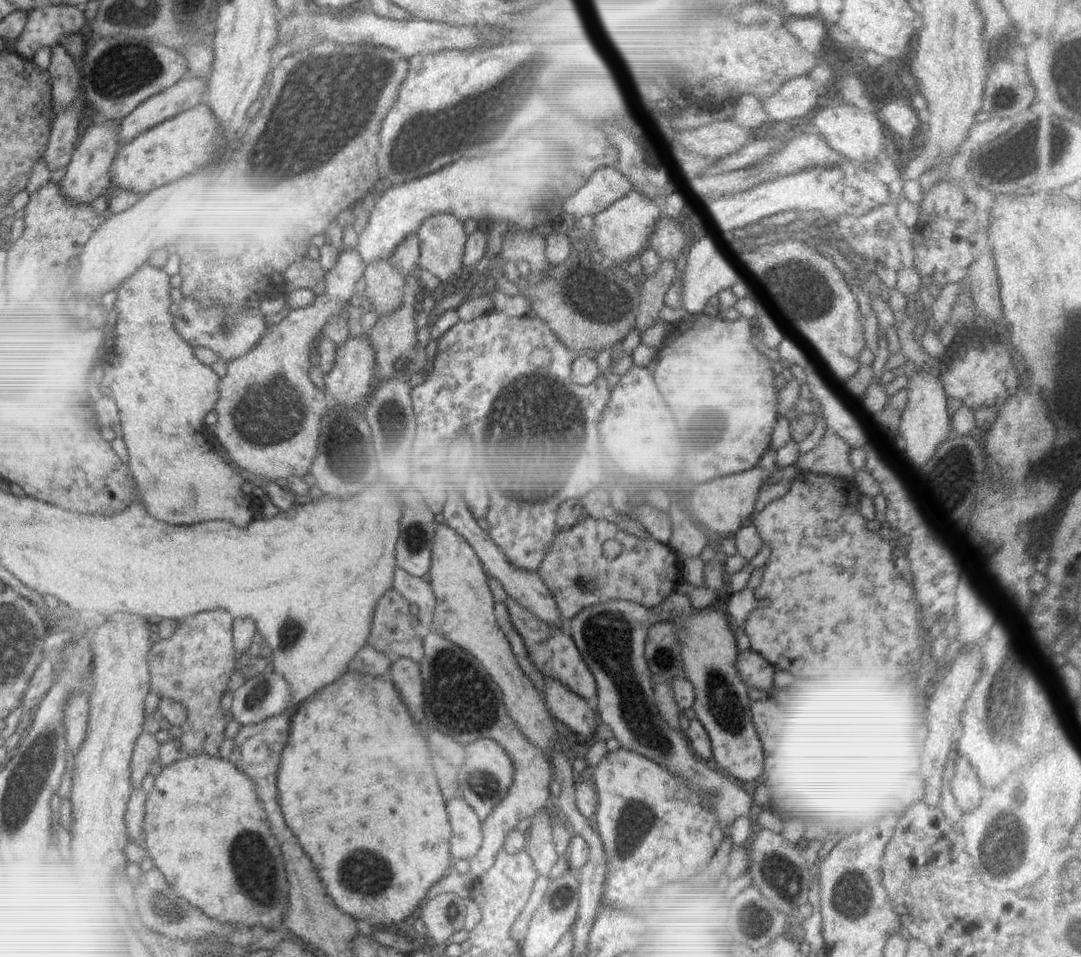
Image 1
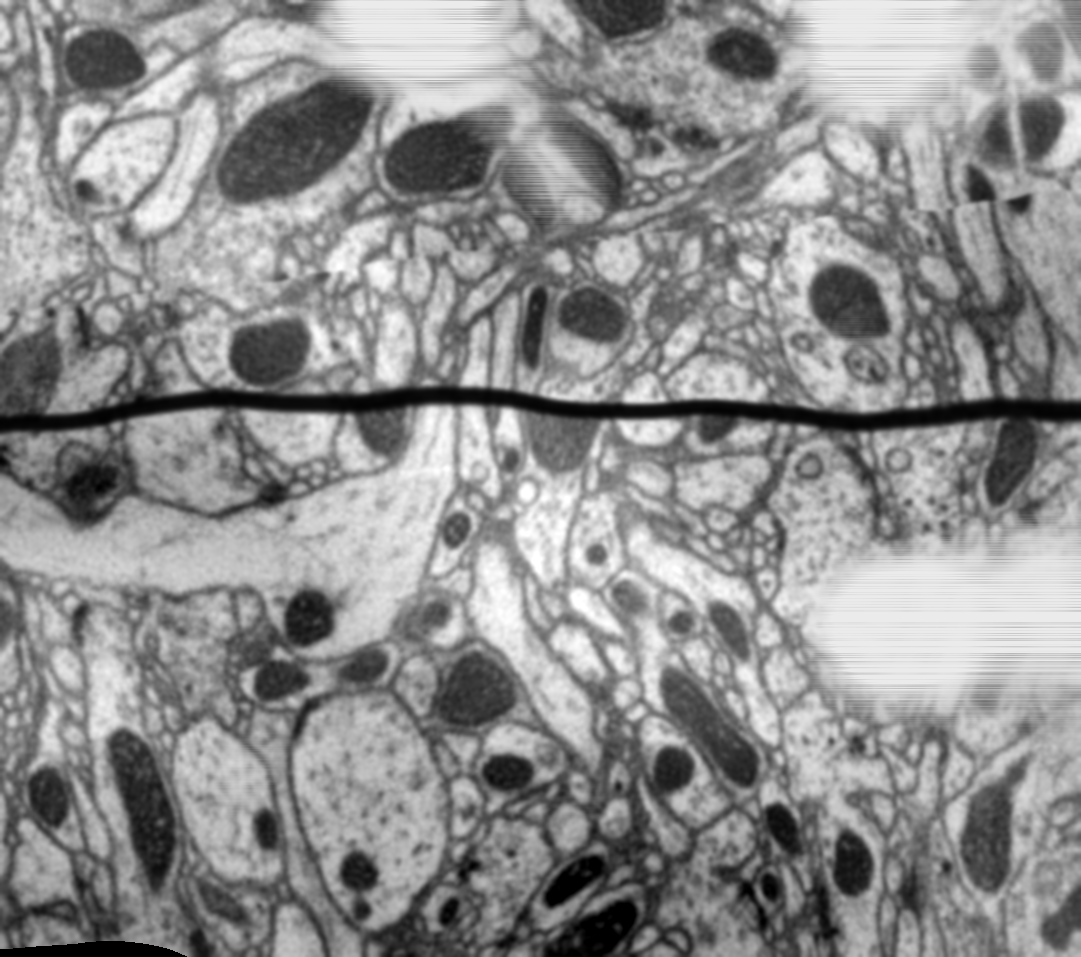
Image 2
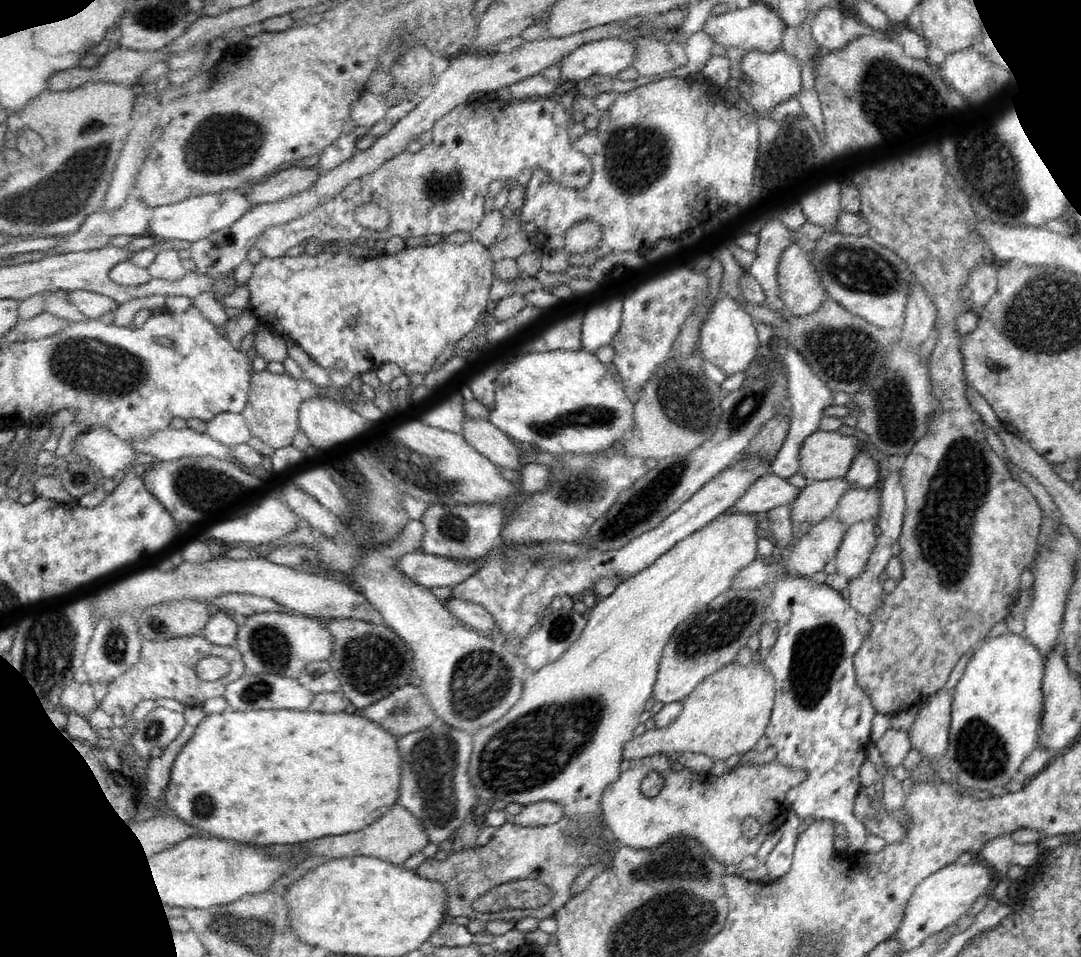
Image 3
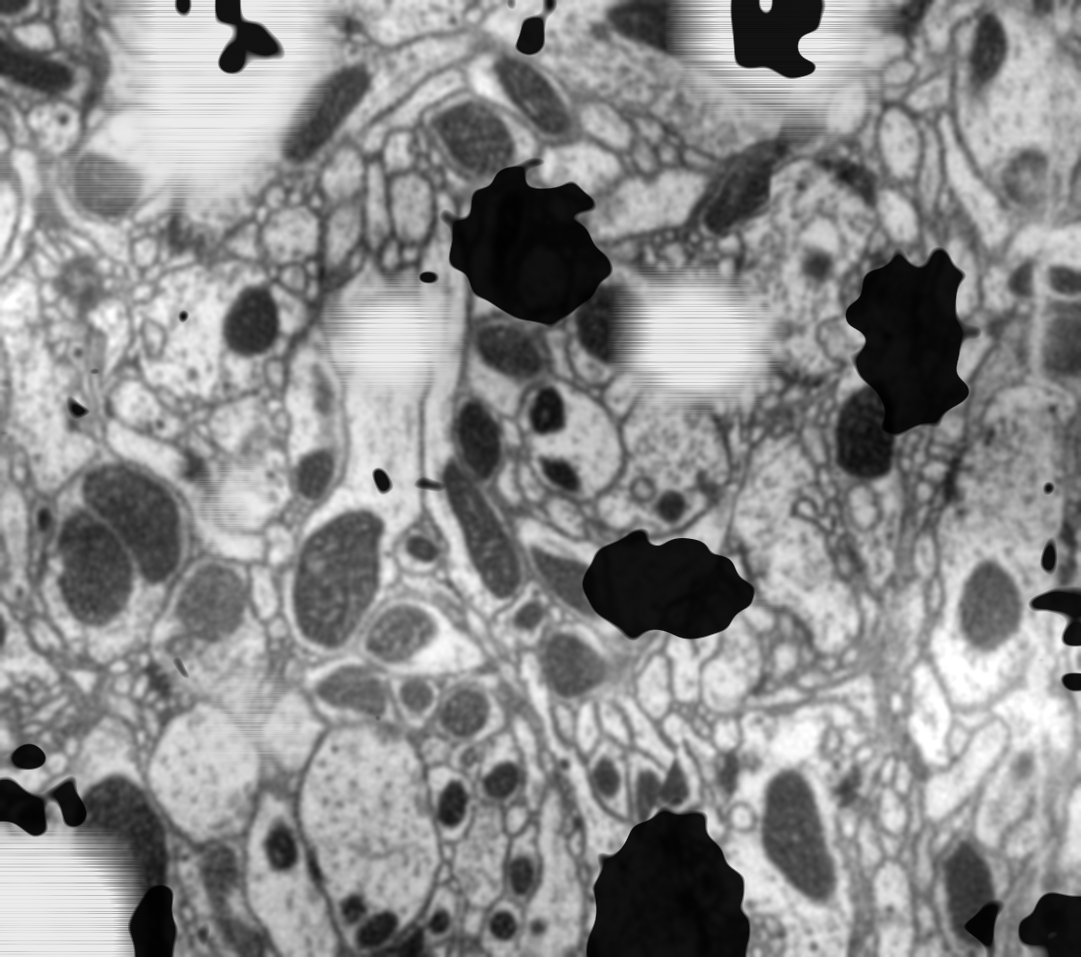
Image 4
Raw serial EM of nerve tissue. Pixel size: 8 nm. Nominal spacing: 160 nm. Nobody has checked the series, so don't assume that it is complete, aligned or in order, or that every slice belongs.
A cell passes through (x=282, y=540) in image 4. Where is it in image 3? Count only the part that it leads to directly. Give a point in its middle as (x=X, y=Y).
(x=728, y=712)

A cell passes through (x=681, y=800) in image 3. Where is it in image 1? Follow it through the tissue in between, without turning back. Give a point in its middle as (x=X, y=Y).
(x=160, y=386)

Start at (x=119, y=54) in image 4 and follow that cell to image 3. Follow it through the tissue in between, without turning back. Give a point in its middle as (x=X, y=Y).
(x=1064, y=712)

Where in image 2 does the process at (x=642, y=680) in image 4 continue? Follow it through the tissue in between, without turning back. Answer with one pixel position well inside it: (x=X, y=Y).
(x=698, y=656)

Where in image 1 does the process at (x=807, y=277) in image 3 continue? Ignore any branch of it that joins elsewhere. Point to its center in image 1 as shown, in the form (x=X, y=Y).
(x=605, y=188)

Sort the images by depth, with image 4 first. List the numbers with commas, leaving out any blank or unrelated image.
4, 3, 2, 1

